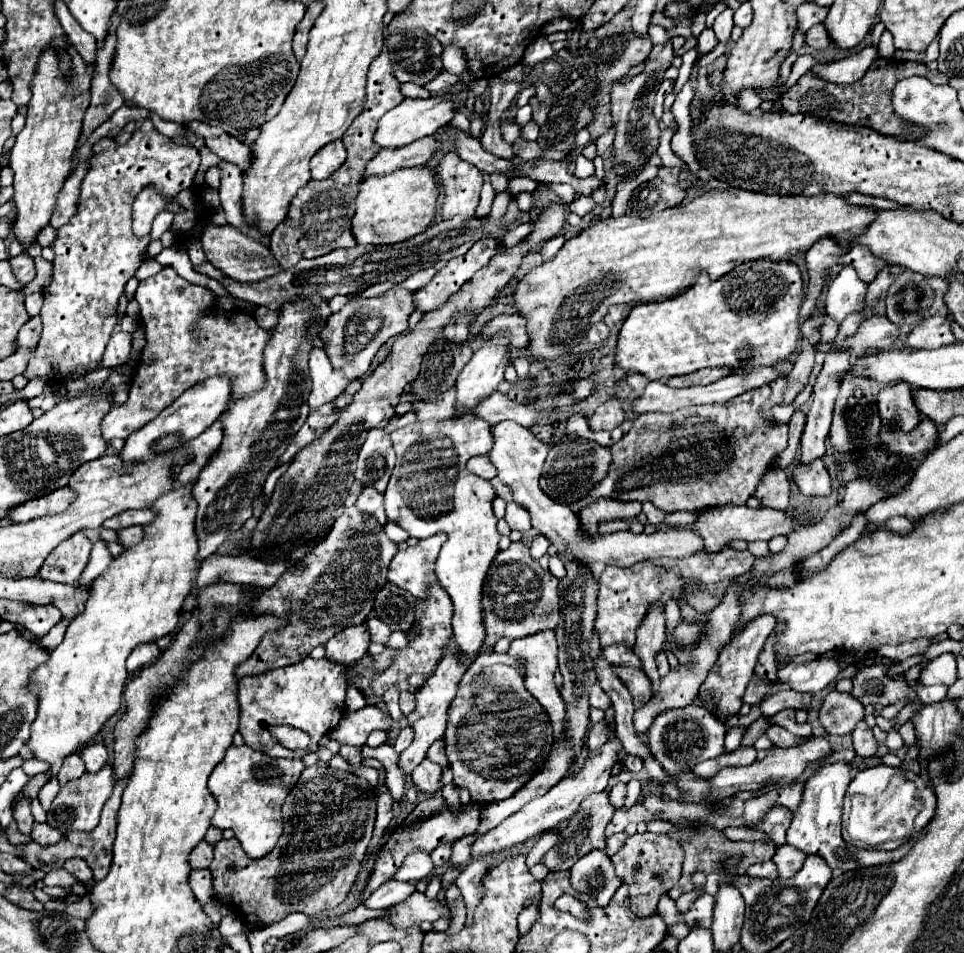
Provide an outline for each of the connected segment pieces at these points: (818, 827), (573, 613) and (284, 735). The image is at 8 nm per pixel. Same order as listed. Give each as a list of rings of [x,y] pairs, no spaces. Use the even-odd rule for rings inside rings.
[[[827,759],[819,761],[819,769],[815,775],[811,775],[805,781],[805,789],[803,789],[803,799],[801,805],[793,817],[793,823],[787,831],[787,843],[801,849],[803,853],[815,853],[819,857],[823,857],[831,869],[839,867],[843,871],[851,871],[851,869],[859,869],[859,867],[873,867],[873,865],[881,865],[881,863],[889,863],[889,861],[897,861],[901,859],[911,847],[913,843],[923,837],[925,831],[913,835],[909,839],[909,843],[901,845],[895,851],[875,851],[867,853],[863,849],[857,849],[849,843],[843,841],[841,837],[841,811],[843,811],[843,797],[845,791],[851,783],[851,775],[849,775],[849,763],[845,761],[837,761],[837,763],[827,763]]]
[[[563,561],[563,565],[565,565],[567,575],[559,581],[561,617],[559,617],[557,641],[559,641],[559,669],[563,673],[561,697],[563,697],[565,709],[567,709],[565,729],[563,729],[561,737],[553,743],[553,749],[551,749],[543,769],[533,779],[529,779],[525,783],[525,787],[521,787],[521,791],[513,793],[513,797],[489,803],[485,807],[485,817],[481,817],[481,829],[477,829],[477,833],[473,833],[469,837],[461,837],[461,841],[453,843],[453,853],[451,853],[451,859],[449,859],[451,867],[465,867],[471,861],[469,845],[473,845],[473,837],[481,837],[481,833],[487,833],[489,829],[497,827],[509,815],[517,813],[525,803],[529,803],[535,797],[545,795],[553,785],[557,785],[557,781],[567,777],[571,763],[577,759],[577,755],[585,747],[583,739],[585,739],[585,733],[589,729],[589,711],[591,711],[591,707],[589,707],[589,689],[593,687],[593,683],[597,683],[597,677],[595,677],[595,671],[593,671],[593,661],[589,657],[589,633],[593,633],[593,621],[597,617],[599,579],[593,581],[593,577],[589,577],[589,573],[585,573],[585,569],[581,569],[581,565],[577,565],[577,561]]]
[[[289,725],[273,727],[273,735],[287,749],[305,749],[309,745],[309,735],[305,735],[299,729],[293,729]]]

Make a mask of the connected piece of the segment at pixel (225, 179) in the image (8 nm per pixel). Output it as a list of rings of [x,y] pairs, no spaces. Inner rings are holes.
[[[221,161],[219,163],[221,169],[221,207],[225,209],[227,215],[227,223],[237,227],[241,233],[269,245],[269,237],[263,237],[257,229],[249,229],[245,215],[243,215],[243,207],[241,207],[241,193],[243,193],[243,173],[241,169],[237,169],[237,165]]]

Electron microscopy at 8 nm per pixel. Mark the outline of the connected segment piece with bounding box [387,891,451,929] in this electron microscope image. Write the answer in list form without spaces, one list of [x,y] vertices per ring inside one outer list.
[[[415,891],[407,901],[391,907],[391,915],[387,917],[395,927],[407,929],[419,925],[423,921],[437,921],[437,919],[451,919],[451,909],[447,903],[441,903],[437,897],[429,899],[425,893]]]

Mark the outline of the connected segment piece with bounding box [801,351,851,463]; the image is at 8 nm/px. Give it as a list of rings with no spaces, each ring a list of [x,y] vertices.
[[[833,351],[825,357],[825,365],[813,387],[813,403],[807,413],[805,431],[801,437],[801,461],[811,463],[825,455],[825,439],[831,425],[833,403],[839,395],[841,373],[849,367],[851,357],[847,351]]]

